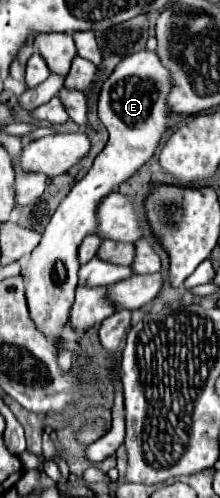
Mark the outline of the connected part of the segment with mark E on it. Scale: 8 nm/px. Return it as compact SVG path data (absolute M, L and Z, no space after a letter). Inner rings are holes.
M143 49L125 57L113 71L113 75L103 83L99 93L99 119L109 131L109 143L97 155L91 171L75 183L69 195L61 201L53 213L41 243L31 253L21 275L25 279L25 296L31 319L49 337L59 337L65 331L69 311L75 299L79 257L77 249L81 239L97 229L97 209L99 203L115 191L121 183L131 179L155 153L159 141L169 129L171 117L167 95L173 87L171 71L161 63L155 51Z

